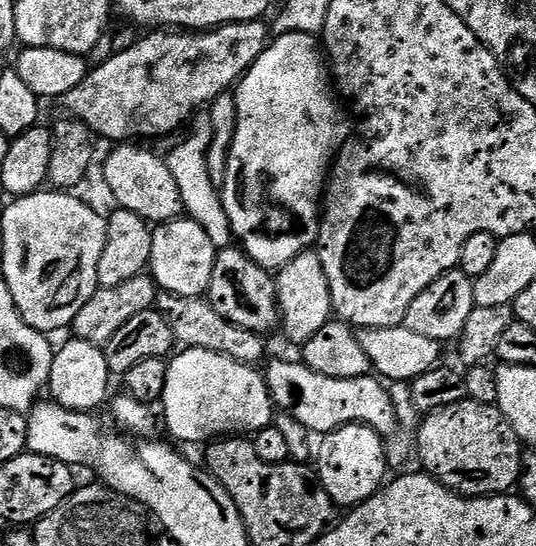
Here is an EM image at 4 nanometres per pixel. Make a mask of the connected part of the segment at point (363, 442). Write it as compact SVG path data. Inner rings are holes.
M363 424L339 427L324 436L320 443L315 455L315 471L336 506L352 507L363 503L384 486L385 475L389 473L386 444L384 438L371 427Z

